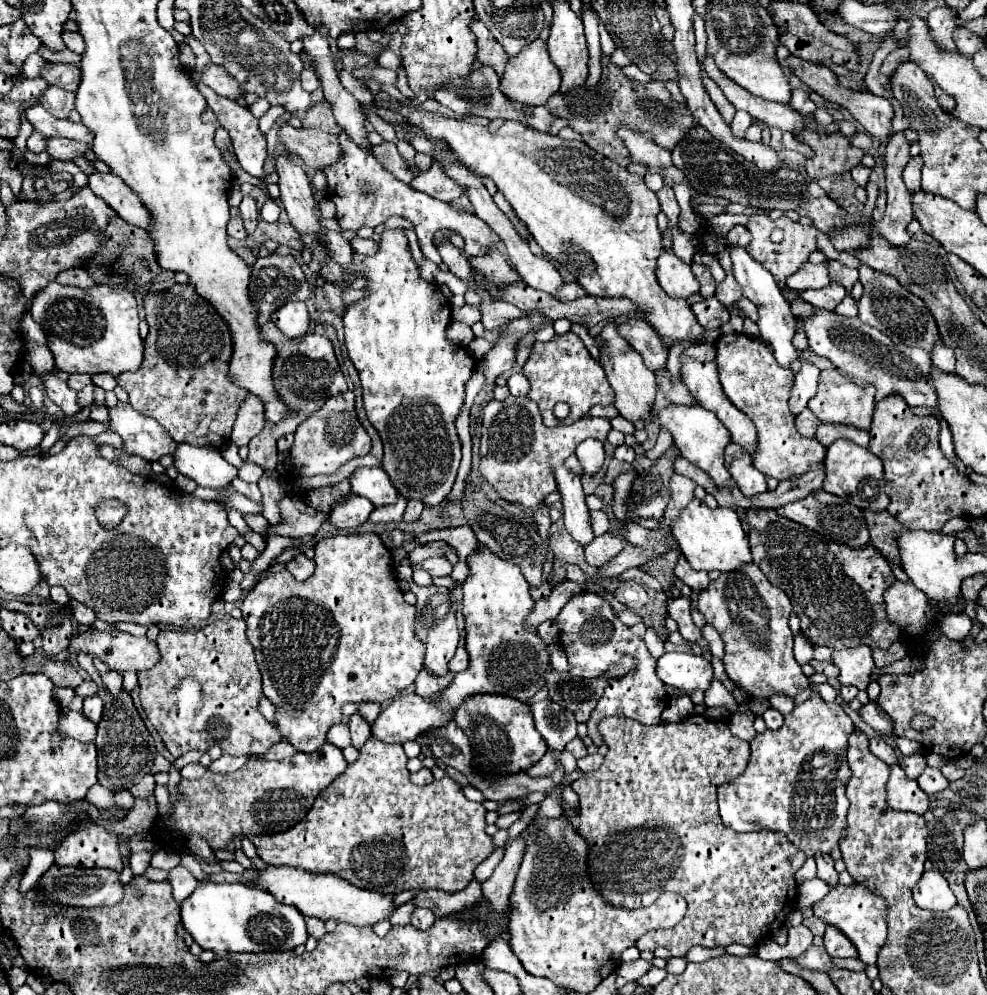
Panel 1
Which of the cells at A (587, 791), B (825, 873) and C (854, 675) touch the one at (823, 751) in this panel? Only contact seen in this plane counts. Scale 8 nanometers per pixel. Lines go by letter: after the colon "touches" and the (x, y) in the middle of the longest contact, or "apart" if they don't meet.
A: touches (757, 827)
B: touches (822, 852)
C: apart

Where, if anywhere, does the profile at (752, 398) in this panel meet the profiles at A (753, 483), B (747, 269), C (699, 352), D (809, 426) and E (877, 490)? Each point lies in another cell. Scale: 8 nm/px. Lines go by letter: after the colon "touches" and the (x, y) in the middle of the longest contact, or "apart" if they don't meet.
A: touches (756, 467)
B: touches (778, 363)
C: touches (715, 352)
D: touches (801, 433)
E: touches (825, 455)

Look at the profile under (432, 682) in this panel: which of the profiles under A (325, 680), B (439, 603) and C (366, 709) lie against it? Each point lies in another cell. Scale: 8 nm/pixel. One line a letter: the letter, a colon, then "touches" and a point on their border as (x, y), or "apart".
A: touches (417, 674)
B: touches (434, 673)
C: apart

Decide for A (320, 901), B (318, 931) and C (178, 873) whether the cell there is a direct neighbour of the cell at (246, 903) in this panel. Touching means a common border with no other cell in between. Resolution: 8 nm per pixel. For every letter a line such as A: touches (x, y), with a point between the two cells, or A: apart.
A: touches (279, 901)
B: touches (305, 924)
C: touches (189, 894)

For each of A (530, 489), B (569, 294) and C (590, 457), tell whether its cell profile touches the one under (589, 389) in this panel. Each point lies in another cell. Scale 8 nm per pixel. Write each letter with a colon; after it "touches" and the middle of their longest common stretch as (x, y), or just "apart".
A: touches (543, 420)
B: apart
C: apart

